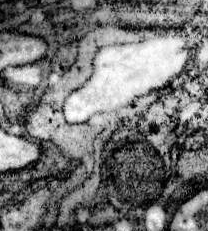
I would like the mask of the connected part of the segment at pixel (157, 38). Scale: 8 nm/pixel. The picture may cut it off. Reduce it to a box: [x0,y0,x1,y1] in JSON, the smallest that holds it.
[63,29,191,123]

